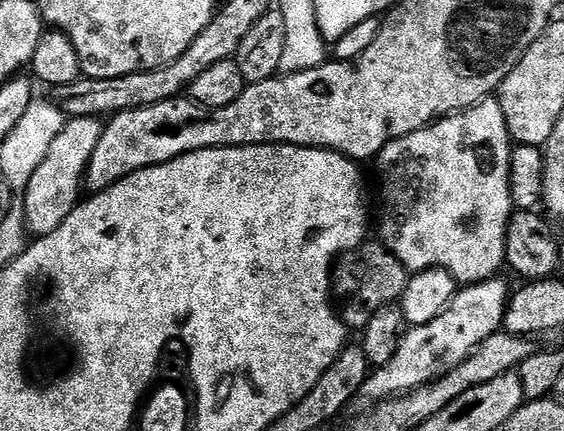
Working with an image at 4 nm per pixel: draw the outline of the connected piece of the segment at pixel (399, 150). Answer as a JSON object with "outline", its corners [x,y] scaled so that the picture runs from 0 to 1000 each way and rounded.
{"outline":[[[867,225],[676,346],[663,371],[681,459],[672,552],[725,631],[784,619],[816,661],[888,636],[887,617],[897,610],[897,531],[911,487],[904,457],[910,339],[887,232]]]}

